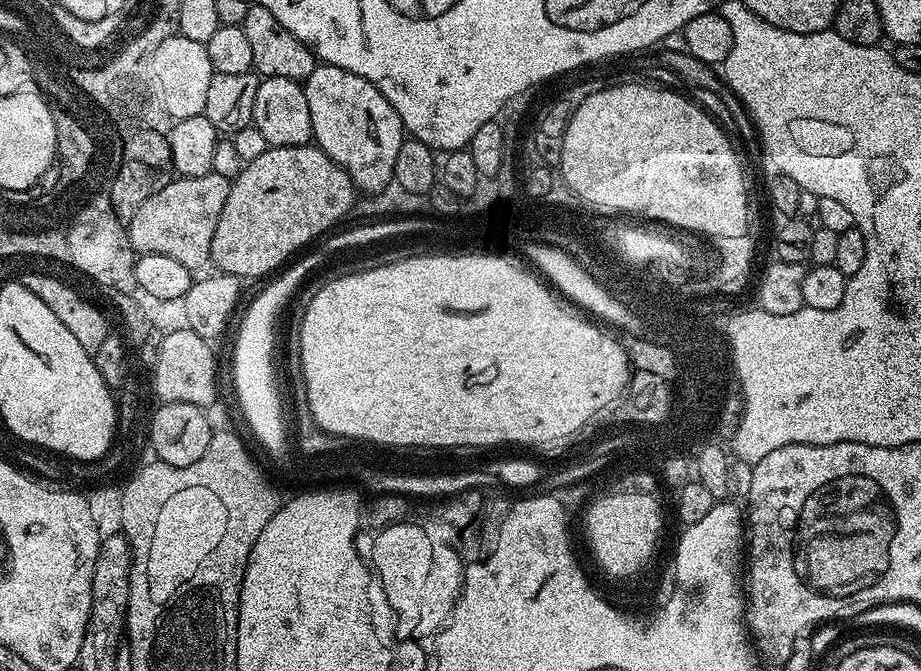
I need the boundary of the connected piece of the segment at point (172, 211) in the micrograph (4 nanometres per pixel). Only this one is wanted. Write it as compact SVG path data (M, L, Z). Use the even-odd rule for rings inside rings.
M213 171L201 176L172 178L169 184L161 183L127 223L134 252L140 256L162 254L193 270L199 270L204 263L207 265L212 258L214 230L218 230L218 218L222 206L226 206L229 183L226 177Z

